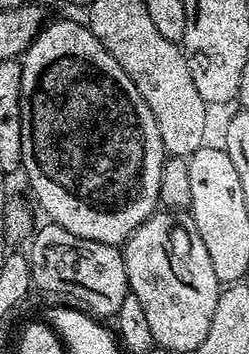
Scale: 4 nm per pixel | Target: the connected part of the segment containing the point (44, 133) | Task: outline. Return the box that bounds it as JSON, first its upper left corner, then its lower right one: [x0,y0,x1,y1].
[21,19,167,244]

